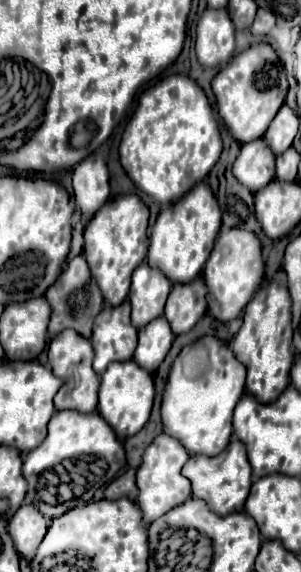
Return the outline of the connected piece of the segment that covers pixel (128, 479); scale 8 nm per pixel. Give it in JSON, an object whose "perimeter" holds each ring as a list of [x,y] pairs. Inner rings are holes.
{"perimeter":[[[128,469],[124,475],[116,477],[104,491],[106,499],[120,499],[128,497],[130,501],[136,501],[138,497],[138,487],[136,487],[136,471]]]}

